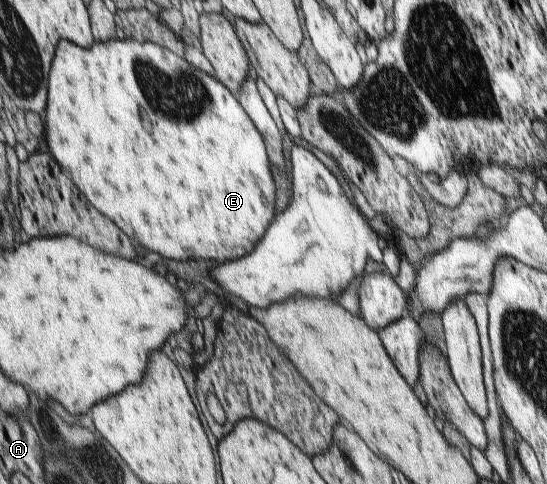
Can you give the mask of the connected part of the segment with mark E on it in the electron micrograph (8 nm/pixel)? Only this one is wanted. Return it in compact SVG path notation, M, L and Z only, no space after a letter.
M128 38L123 41L121 39L113 39L113 41L99 42L96 41L91 49L87 49L73 43L72 41L67 41L63 39L59 49L57 49L57 55L55 55L55 61L53 61L53 71L51 71L51 91L49 91L49 107L47 107L47 143L48 147L53 151L53 155L57 157L57 161L61 163L63 171L69 173L75 183L81 187L81 191L99 207L99 211L103 211L107 217L111 217L113 221L117 221L121 225L121 229L127 231L129 237L133 237L137 241L137 235L141 237L141 243L149 249L155 249L157 253L165 255L165 257L171 257L171 259L217 259L219 263L227 263L228 261L237 261L238 259L243 259L247 257L249 253L253 253L257 249L257 245L261 243L261 239L267 235L267 229L273 225L273 221L277 219L279 215L278 211L275 210L275 205L277 205L277 185L275 185L275 179L273 179L273 173L271 172L271 153L269 152L269 147L267 147L267 139L263 137L262 131L259 131L259 127L255 125L254 119L251 119L251 115L247 113L246 107L243 107L240 98L231 91L230 87L227 87L219 78L209 73L195 67L194 64L190 62L186 57L177 55L175 51L167 49L155 42L142 42L135 38Z

